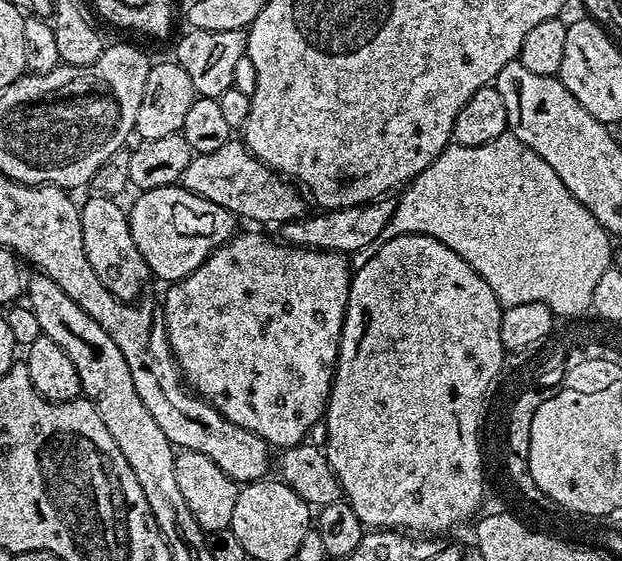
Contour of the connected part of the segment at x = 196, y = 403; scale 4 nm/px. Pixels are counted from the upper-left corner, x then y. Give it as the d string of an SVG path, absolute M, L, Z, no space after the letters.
M182 389L176 400L146 398L146 407L148 412L152 412L156 424L160 424L160 432L168 436L171 446L179 451L191 450L208 456L208 460L218 465L233 482L260 482L269 475L266 473L272 470L272 450L267 442L260 436L229 422L216 407L199 398L197 394L187 393Z

